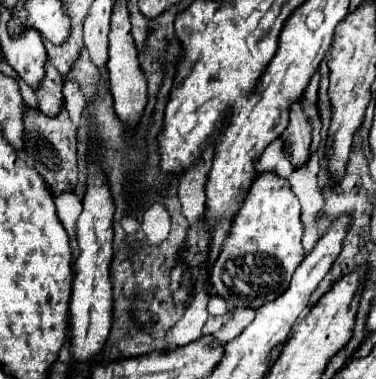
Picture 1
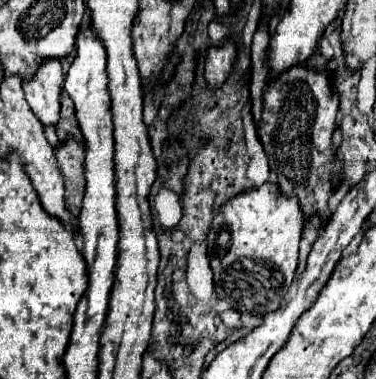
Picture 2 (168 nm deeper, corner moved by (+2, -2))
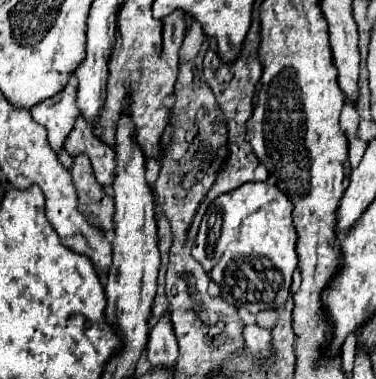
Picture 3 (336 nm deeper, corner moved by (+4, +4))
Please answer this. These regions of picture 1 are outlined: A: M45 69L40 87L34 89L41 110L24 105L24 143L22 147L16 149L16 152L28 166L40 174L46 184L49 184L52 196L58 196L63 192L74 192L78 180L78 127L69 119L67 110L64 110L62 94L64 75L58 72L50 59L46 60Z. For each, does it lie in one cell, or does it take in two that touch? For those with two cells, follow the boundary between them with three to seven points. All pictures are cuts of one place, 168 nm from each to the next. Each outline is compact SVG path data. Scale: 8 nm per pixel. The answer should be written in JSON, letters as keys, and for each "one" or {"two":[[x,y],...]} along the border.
{"A":{"two":[[63,107],[54,115],[47,115],[40,110]]}}

